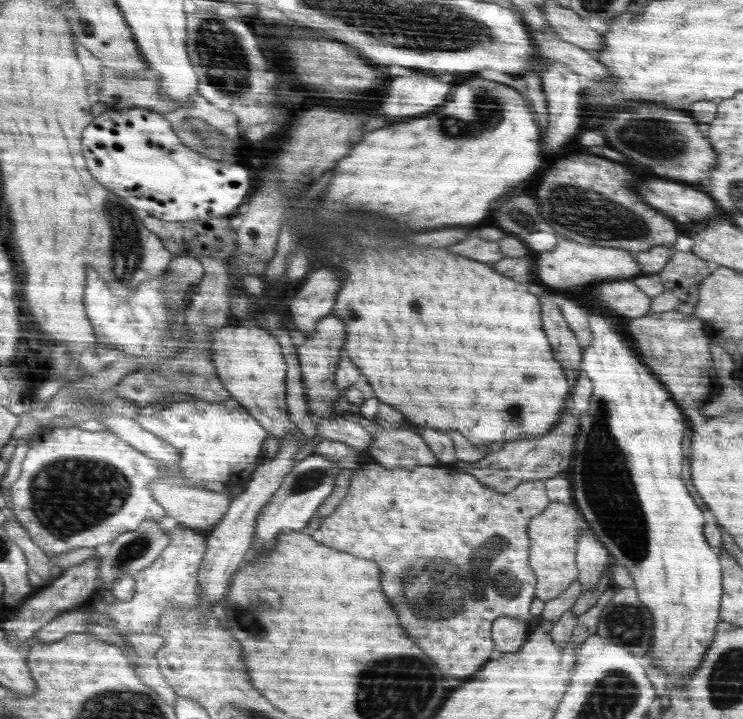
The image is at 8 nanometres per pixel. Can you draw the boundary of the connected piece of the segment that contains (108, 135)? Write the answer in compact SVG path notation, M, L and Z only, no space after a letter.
M152 110L104 112L85 132L83 145L92 175L124 199L141 219L156 216L166 222L186 222L226 216L253 191L255 177L247 166L216 162L186 148L170 122Z

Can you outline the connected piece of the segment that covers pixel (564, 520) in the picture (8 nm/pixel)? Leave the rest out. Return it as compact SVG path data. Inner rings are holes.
M551 501L544 514L532 520L532 568L540 576L540 588L536 588L536 599L544 603L556 599L578 580L578 538L582 528L579 509L574 502Z

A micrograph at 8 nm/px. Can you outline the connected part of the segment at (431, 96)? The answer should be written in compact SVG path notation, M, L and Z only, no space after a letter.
M397 76L391 80L386 95L382 97L382 115L394 120L429 113L445 101L449 87L448 83L431 76L418 79Z

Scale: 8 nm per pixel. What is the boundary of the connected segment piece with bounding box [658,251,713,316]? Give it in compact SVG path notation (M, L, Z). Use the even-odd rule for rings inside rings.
M673 252L668 264L658 273L667 292L679 300L678 312L693 316L699 303L699 290L711 275L713 265L692 252Z

